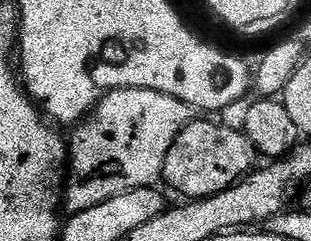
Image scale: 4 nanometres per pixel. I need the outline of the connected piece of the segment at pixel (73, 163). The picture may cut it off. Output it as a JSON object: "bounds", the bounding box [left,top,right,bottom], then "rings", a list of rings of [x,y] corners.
{"bounds":[62,88,193,216],"rings":[[[114,88],[103,93],[90,119],[70,138],[70,159],[62,184],[63,211],[73,216],[118,194],[153,187],[163,175],[166,154],[193,119],[189,104],[158,90]]]}

